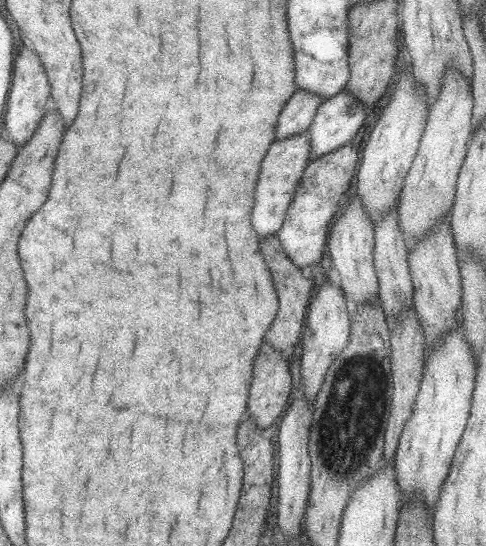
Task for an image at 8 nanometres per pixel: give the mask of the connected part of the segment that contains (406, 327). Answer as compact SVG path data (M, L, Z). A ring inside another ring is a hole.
M409 305L409 309L403 309L396 320L390 323L390 355L389 362L391 369L391 390L390 409L386 427L383 433L383 463L393 465L393 457L398 445L399 435L406 420L410 417L422 377L422 371L425 364L425 351L423 348L422 330L417 320L417 315L413 310L413 306Z

